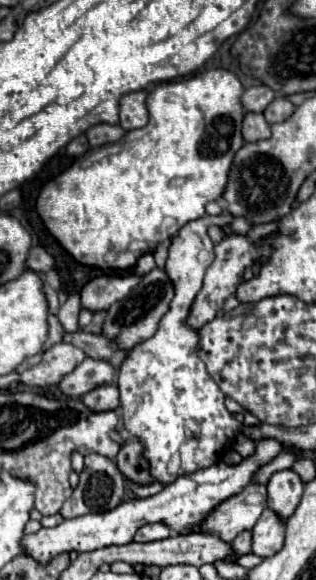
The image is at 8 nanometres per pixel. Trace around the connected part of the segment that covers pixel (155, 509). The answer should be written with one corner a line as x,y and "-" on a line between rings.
261,438
255,442
255,452
243,462
229,466
225,462
217,462
211,468
197,470
187,476
179,476
175,482
165,486
159,494
151,498
133,498
127,502
121,502
115,510
101,512
101,514
85,514
71,520
63,520
59,526
53,528
41,528
35,534
25,536
25,554
33,556
35,560
41,560
41,564
47,564
53,556
61,552
89,552
113,544
127,544
133,540
135,530
149,522
161,522
169,526
171,530
177,530
177,534
189,534
189,532
201,532
201,526
205,518
213,512
217,504
223,500
239,494
257,474
257,470
265,464
269,464
273,458
277,458
283,452
283,442
275,438

